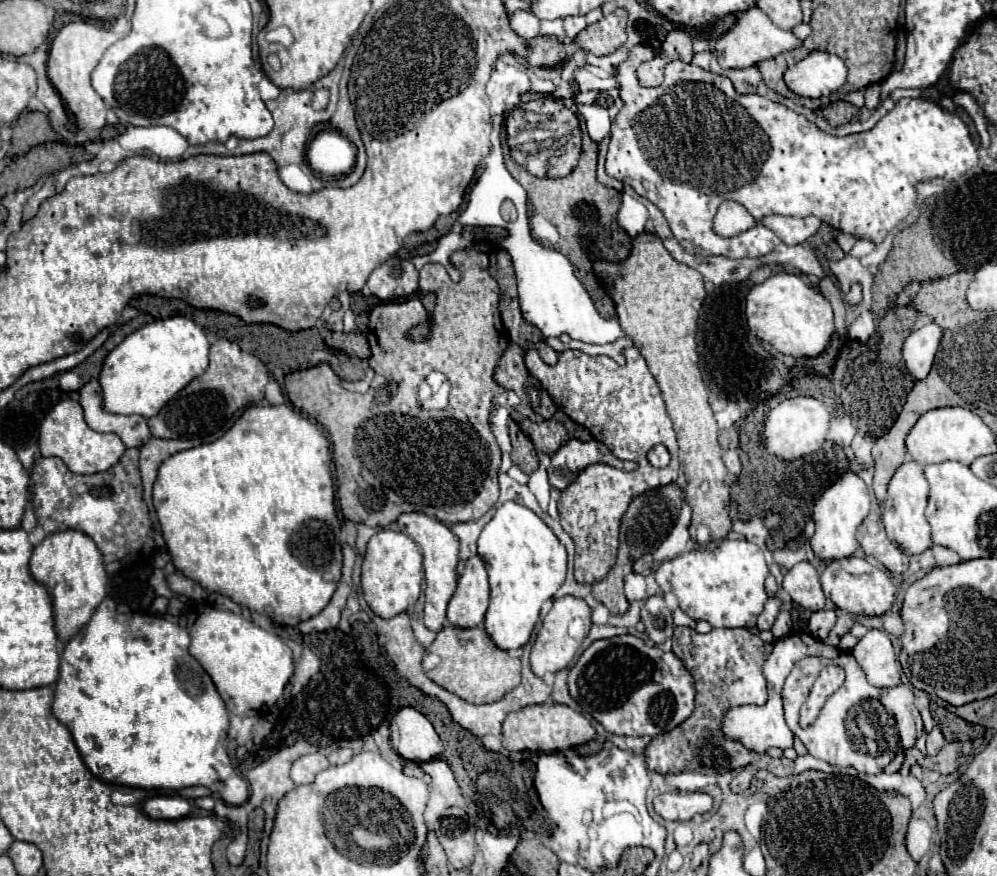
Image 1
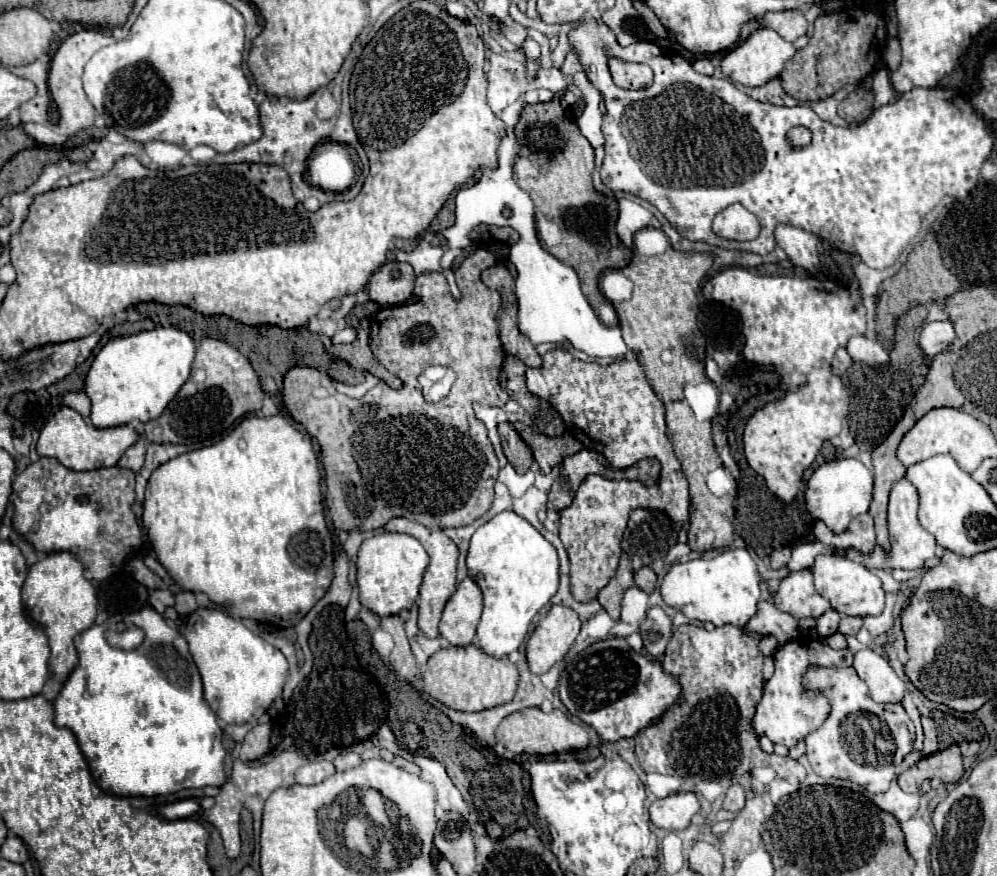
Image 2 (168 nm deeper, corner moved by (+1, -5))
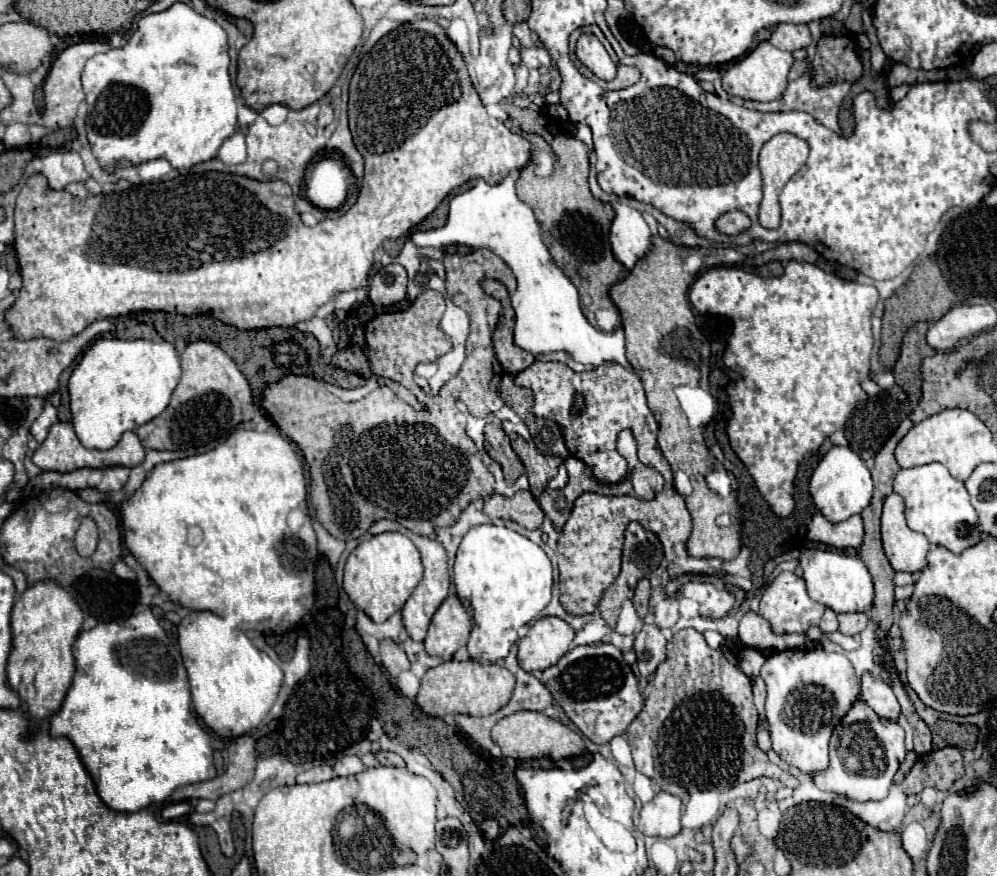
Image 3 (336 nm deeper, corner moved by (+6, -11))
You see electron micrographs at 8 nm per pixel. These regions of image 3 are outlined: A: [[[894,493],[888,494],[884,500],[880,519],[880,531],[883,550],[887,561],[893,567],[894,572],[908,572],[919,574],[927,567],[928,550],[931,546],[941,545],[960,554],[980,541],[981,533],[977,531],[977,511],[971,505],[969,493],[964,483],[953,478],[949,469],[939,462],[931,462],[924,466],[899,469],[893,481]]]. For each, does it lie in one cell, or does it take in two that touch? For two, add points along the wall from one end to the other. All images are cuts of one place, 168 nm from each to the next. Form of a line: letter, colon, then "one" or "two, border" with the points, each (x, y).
A: two, border (894, 493), (902, 499), (906, 523), (912, 529), (922, 533), (931, 545)

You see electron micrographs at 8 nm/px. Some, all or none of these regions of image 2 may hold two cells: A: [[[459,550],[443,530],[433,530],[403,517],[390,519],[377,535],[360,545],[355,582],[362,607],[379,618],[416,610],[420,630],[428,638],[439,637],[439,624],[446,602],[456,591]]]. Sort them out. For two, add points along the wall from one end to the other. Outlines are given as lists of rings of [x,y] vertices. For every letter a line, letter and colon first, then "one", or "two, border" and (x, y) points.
A: two, border (383, 530), (408, 533), (427, 553), (428, 563), (422, 574), (415, 607)

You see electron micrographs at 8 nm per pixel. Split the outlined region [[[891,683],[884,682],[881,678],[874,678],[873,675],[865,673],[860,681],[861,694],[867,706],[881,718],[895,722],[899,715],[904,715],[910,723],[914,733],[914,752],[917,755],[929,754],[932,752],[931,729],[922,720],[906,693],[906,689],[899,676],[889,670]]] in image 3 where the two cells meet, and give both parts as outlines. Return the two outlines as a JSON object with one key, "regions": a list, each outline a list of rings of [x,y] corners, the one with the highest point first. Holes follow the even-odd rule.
{"regions":[[[[889,670],[889,676],[891,676],[891,689],[894,691],[895,697],[898,698],[900,707],[902,707],[902,715],[910,723],[914,733],[912,734],[912,742],[914,742],[914,752],[917,755],[929,754],[932,752],[932,739],[931,739],[931,729],[924,720],[922,720],[909,698],[909,695],[906,693],[906,689],[899,676],[895,672]]],[[[865,673],[860,681],[861,694],[867,706],[881,718],[895,722],[902,713],[898,698],[895,697],[891,685]]]]}

